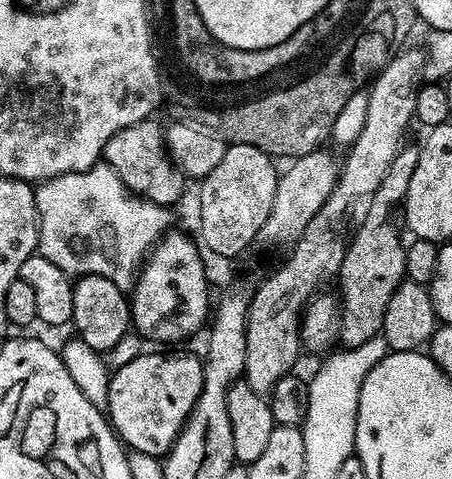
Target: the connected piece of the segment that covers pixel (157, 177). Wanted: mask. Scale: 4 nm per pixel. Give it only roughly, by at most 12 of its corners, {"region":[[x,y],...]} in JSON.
{"region":[[153,117],[120,128],[102,158],[138,198],[171,208],[188,179]]}

